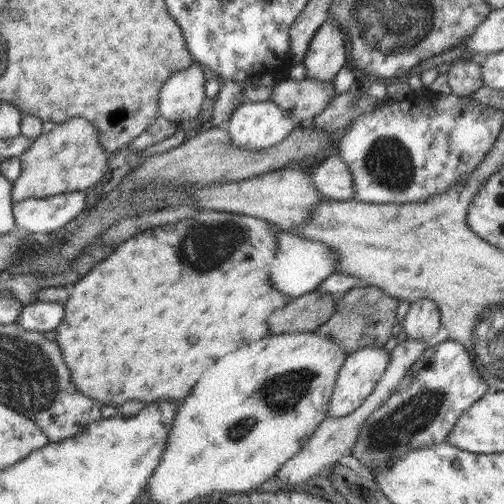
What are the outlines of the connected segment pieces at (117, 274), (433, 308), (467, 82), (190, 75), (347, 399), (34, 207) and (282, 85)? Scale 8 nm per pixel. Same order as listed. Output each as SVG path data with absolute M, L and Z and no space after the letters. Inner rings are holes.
M208 211L207 213L196 213L195 216L186 217L175 223L146 229L121 242L104 261L94 265L90 272L87 272L81 280L75 282L68 290L70 296L65 303L64 318L56 330L58 336L55 341L59 344L63 359L70 374L72 374L76 388L82 394L98 400L98 404L104 402L104 404L114 406L117 409L126 400L140 400L140 402L149 404L158 398L162 398L162 400L166 398L167 401L178 406L186 400L192 387L200 380L204 371L210 366L214 366L220 356L224 356L224 350L228 354L238 350L248 342L252 343L260 340L260 338L266 338L270 334L267 320L272 311L284 308L291 301L289 296L280 291L276 292L270 278L268 278L269 263L276 257L277 252L275 231L276 228L274 229L269 222L250 215Z
M429 298L415 300L403 320L403 327L408 338L428 344L442 327L437 304Z
M472 60L453 61L446 80L452 92L461 97L471 95L484 85L481 66Z
M192 64L175 72L160 87L158 116L179 124L194 121L204 102L203 67Z
M364 347L351 352L339 370L336 384L328 405L328 417L343 417L356 410L368 398L376 383L388 368L389 354L383 347Z
M85 191L64 192L46 198L26 197L26 200L13 202L12 210L18 229L42 236L71 226L76 216L87 208L86 199Z
M286 77L276 81L270 101L280 105L292 120L308 123L335 100L333 94L333 82L323 83L308 78L296 81Z

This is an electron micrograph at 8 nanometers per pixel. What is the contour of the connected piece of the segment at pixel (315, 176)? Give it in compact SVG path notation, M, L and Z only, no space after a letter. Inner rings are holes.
M328 154L323 156L322 163L318 163L314 169L309 169L315 189L321 192L323 198L334 200L350 200L355 198L353 178L348 165L339 157Z

